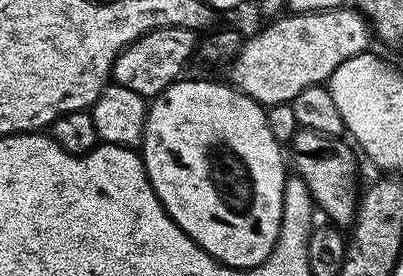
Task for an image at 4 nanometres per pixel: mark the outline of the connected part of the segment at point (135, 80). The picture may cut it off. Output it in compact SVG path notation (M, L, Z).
M183 27L152 30L143 34L118 54L113 63L112 80L127 87L127 91L135 91L146 99L162 96L165 90L184 74L181 72L184 71L189 57L191 61L194 56L198 40L196 32Z

